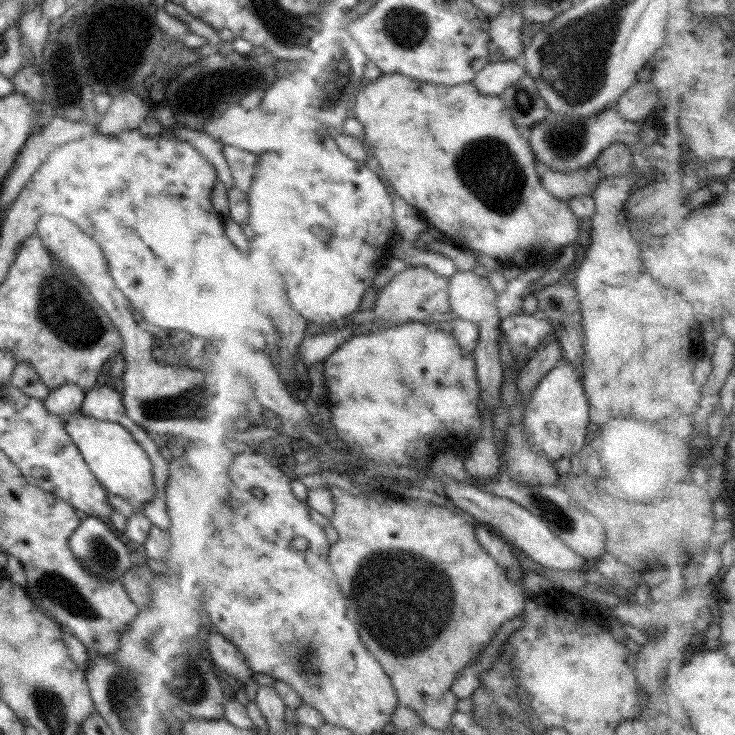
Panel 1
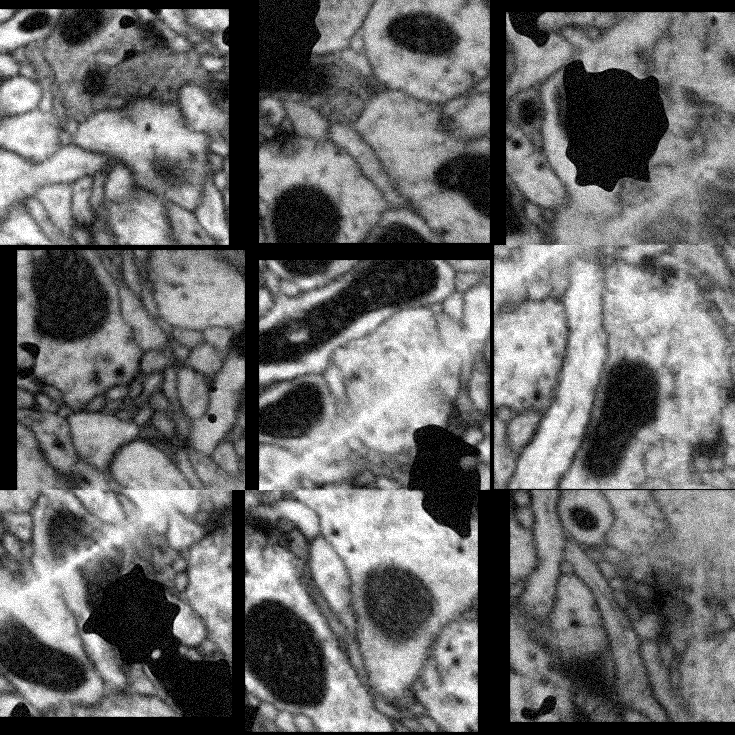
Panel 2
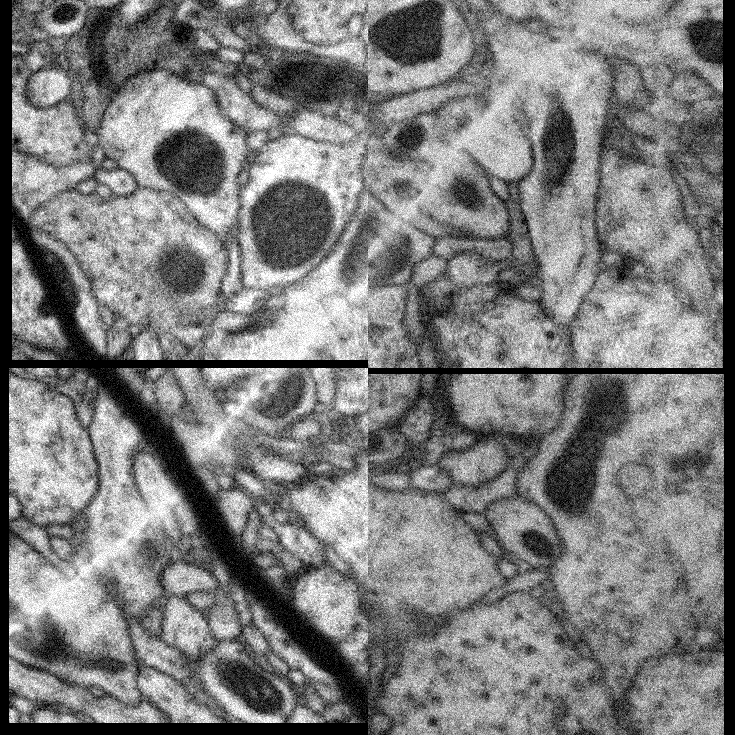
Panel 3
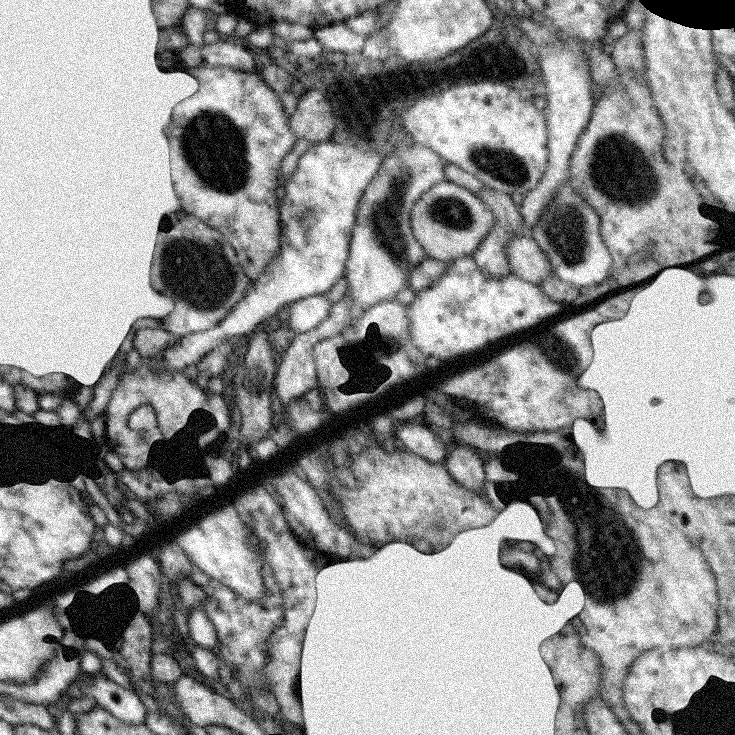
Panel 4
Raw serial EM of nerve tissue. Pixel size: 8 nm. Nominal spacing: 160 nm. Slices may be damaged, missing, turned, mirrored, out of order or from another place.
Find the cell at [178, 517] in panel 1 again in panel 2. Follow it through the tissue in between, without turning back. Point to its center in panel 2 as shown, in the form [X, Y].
[298, 336]

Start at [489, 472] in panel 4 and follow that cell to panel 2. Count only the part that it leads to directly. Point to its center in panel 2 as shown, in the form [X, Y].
[584, 512]

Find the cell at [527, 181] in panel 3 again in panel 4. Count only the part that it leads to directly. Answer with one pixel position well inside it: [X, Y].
[568, 232]

